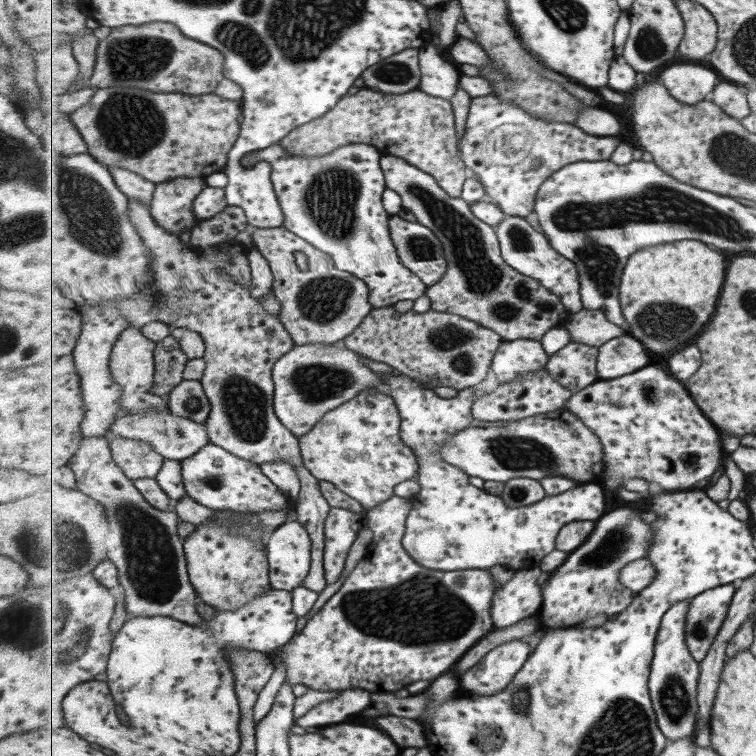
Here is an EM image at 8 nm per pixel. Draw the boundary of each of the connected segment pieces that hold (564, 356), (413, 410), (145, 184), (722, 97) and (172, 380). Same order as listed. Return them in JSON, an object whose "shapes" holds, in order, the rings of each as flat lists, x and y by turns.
{"shapes":[[[571,340,571,344,550,356,546,369,573,393,601,380,598,372,600,347]],[[401,372,386,376,384,391,395,398,404,418,404,443,420,454,421,467,416,477,419,491,411,497,414,507,401,544,421,566,445,572,488,569,497,564,514,572,535,568,557,548,557,537,567,524,598,521,605,514,607,504,600,481,579,484,563,494,546,495,535,504,519,508,505,504,500,495,473,486,469,475,447,464,439,451,451,437,472,426,475,387,463,389,453,398,441,398]],[[107,166,120,189,130,200,140,200,143,204,151,206,156,186,154,182,143,178,131,169,120,166]],[[721,79,713,91,713,101,736,119,747,118,753,110,749,104,748,88,734,81]],[[171,334,160,340,156,346,156,386,153,388,159,397,167,397,183,382,183,372,189,362,188,354,181,343]]]}

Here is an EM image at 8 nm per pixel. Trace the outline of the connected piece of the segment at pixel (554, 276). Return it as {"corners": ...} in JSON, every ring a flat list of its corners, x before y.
{"corners":[[507,216,501,224,495,227,501,243,502,255,513,268,537,279,551,292,560,296,571,313,581,312,584,309,584,301,580,293,580,276,576,264,554,249,549,237,542,230,538,230,531,223,531,219]]}

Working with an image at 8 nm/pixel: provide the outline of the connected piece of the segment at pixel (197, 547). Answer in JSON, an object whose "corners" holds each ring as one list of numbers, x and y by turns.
{"corners":[[209,521,184,539,188,573,199,598,208,605,224,610,236,610,272,588,268,561,268,542,251,540,237,534,229,526]]}

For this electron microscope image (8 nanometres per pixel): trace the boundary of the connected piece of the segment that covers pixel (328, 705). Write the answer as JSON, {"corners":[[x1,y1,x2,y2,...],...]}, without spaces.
{"corners":[[349,689,330,701,319,703,296,720,296,724,309,728,324,728,344,723,349,716,361,715,374,704,372,693,365,689]]}

